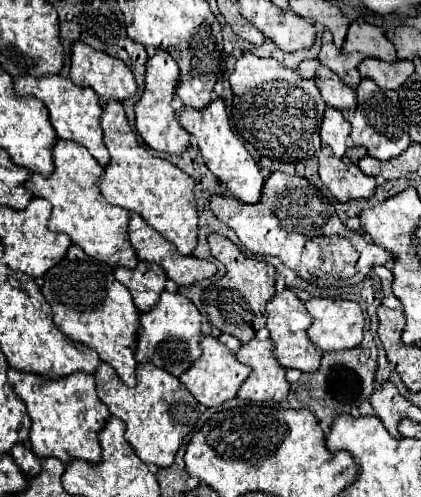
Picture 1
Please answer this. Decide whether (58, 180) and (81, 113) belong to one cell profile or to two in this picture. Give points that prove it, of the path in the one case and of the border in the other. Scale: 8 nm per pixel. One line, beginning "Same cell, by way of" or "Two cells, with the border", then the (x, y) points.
Two cells, with the border (58, 139), (64, 139), (65, 141), (75, 142), (79, 145), (82, 145), (99, 162), (99, 165), (102, 165), (104, 168)

